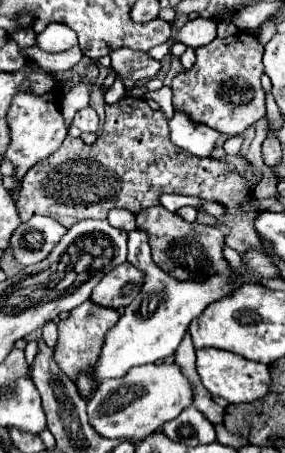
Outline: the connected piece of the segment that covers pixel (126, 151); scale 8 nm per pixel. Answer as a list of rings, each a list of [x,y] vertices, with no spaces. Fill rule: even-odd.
[[[125,96],[117,104],[105,106],[107,118],[103,134],[93,142],[85,144],[81,138],[67,136],[63,146],[35,164],[33,170],[23,178],[23,190],[17,202],[21,222],[35,214],[51,216],[65,228],[71,228],[79,220],[107,218],[111,208],[127,208],[133,214],[159,204],[161,194],[183,194],[217,200],[229,208],[229,214],[219,218],[231,228],[227,234],[227,246],[245,254],[259,246],[259,236],[253,228],[255,212],[241,212],[239,204],[247,200],[247,182],[239,178],[225,162],[213,158],[197,158],[179,150],[169,138],[167,118],[161,110],[151,110],[145,100]],[[105,168],[117,178],[105,178]]]

